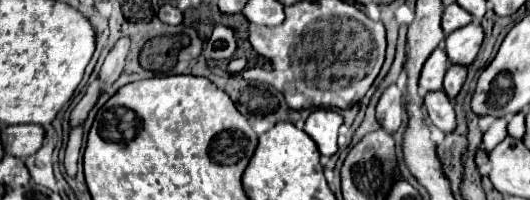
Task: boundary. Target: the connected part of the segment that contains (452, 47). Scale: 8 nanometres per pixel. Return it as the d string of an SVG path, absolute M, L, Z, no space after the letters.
M471 21L463 29L453 31L445 39L445 51L447 51L449 61L451 63L459 63L459 65L471 65L471 61L479 53L481 41L483 41L483 27L481 27L481 23Z

